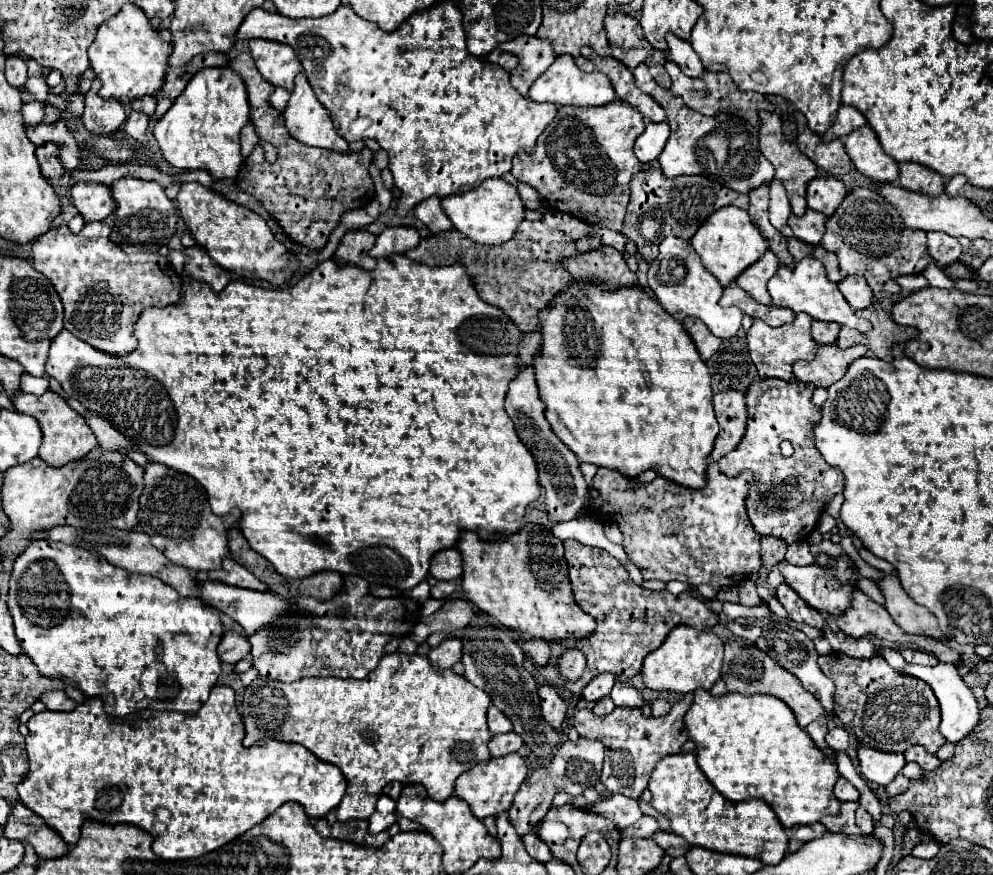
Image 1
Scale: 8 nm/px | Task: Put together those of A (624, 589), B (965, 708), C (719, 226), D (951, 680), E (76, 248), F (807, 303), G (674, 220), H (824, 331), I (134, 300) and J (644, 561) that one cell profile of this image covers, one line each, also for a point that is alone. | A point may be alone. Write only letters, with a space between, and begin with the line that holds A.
A
B D
C
E I
F
G
H
J

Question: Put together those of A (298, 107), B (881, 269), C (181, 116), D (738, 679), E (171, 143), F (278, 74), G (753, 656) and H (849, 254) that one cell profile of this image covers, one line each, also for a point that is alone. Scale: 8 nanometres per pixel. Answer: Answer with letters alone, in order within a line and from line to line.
A
B H
C E
D G
F

